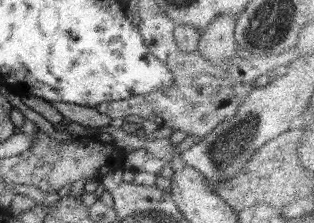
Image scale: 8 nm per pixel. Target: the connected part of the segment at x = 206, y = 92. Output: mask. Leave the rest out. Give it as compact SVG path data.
M143 37L156 59L170 67L175 83L169 88L162 88L146 95L137 95L130 99L110 101L97 105L98 112L111 119L124 118L127 115L139 115L144 120L157 123L159 127L171 127L186 132L188 135L204 137L210 133L218 122L232 117L238 106L244 101L247 93L252 91L252 84L262 74L272 74L276 71L271 57L254 56L249 59L234 57L232 62L212 62L206 60L196 50L188 54L182 51L175 42L175 37Z

